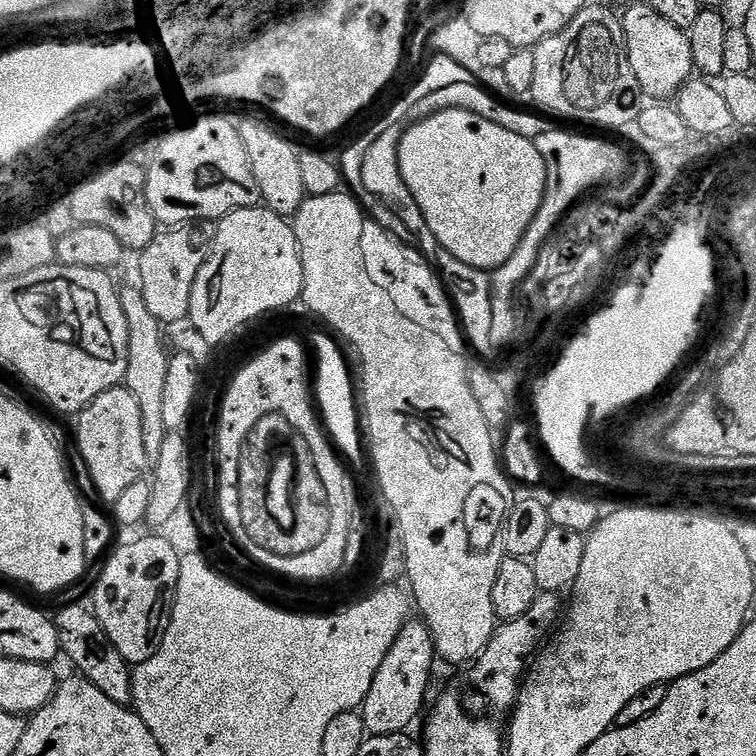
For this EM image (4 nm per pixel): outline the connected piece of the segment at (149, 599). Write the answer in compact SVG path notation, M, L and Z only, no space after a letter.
M161 534L152 535L132 540L120 549L117 547L103 561L104 569L96 580L96 593L92 596L91 607L106 638L114 642L114 650L118 650L130 666L154 658L158 646L162 646L162 638L168 629L170 605L178 586L181 556Z

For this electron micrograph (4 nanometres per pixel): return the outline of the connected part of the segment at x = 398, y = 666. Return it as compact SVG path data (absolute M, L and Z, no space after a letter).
M423 622L405 624L386 658L382 658L382 666L378 666L374 682L370 682L370 694L366 694L364 699L362 715L367 735L389 736L408 730L415 722L416 715L425 711L424 695L432 680L432 663L437 663L437 660L436 647L428 627Z

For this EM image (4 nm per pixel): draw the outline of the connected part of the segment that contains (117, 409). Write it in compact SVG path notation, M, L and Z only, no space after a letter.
M123 386L111 388L106 390L106 394L98 394L98 398L79 413L78 420L76 444L88 467L88 476L97 494L108 502L114 502L125 490L134 486L134 482L141 480L150 468L150 461L146 458L146 441L142 439L138 398L134 398L134 394Z

